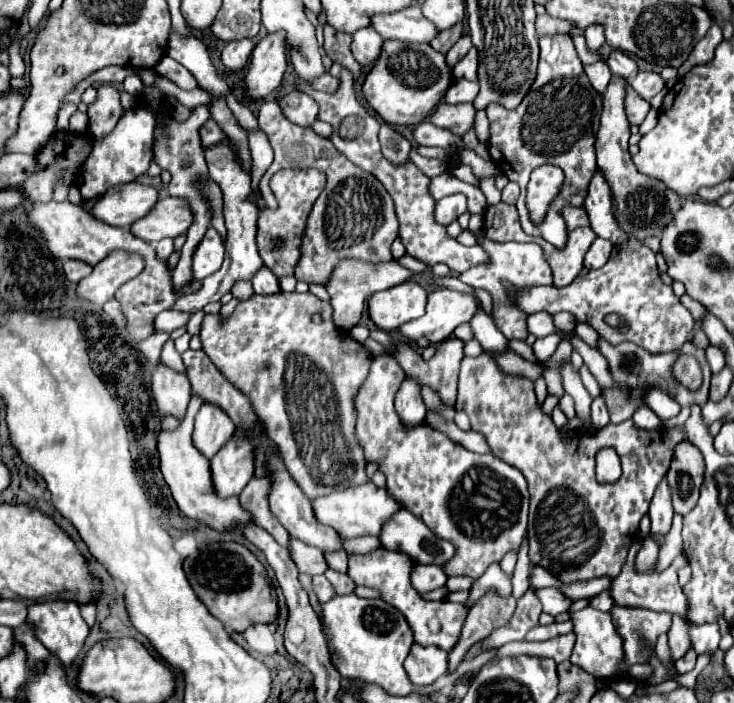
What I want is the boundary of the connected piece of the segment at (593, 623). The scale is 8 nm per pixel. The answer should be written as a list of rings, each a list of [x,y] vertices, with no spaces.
[[[586,606],[580,612],[572,614],[574,620],[574,634],[576,634],[576,644],[570,656],[572,664],[578,664],[582,670],[590,672],[594,678],[606,680],[612,676],[620,676],[618,672],[618,662],[622,658],[622,638],[616,634],[612,618],[608,612],[600,612],[592,606]]]

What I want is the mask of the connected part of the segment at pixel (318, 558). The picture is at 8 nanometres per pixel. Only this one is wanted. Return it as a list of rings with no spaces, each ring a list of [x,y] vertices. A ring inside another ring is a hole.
[[[294,538],[288,540],[288,554],[290,554],[290,560],[296,564],[298,572],[316,576],[316,574],[324,574],[324,570],[328,568],[322,556],[322,550],[302,544],[300,540],[294,540]]]

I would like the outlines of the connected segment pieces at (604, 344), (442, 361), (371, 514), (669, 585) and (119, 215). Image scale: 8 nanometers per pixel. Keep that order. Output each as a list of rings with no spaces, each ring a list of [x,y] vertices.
[[[598,338],[598,350],[600,350],[602,356],[608,360],[608,370],[610,370],[610,374],[612,374],[612,378],[614,378],[614,384],[618,384],[618,386],[630,386],[630,378],[632,378],[634,388],[636,388],[636,386],[660,388],[660,390],[668,392],[670,396],[674,396],[674,398],[680,402],[680,406],[706,404],[706,400],[708,400],[710,366],[708,366],[708,362],[706,362],[704,350],[700,350],[700,348],[688,348],[688,344],[686,344],[686,350],[690,350],[690,354],[696,356],[696,360],[700,362],[702,374],[704,374],[702,388],[698,388],[698,390],[694,390],[694,392],[690,392],[688,388],[682,388],[682,384],[678,384],[676,380],[670,380],[670,378],[668,378],[668,360],[674,360],[674,358],[676,358],[676,352],[670,352],[670,354],[650,354],[650,352],[646,352],[644,348],[638,348],[638,344],[622,342],[622,344],[612,346],[608,340],[602,340],[602,338]]]
[[[368,338],[368,340],[364,342],[364,346],[372,352],[372,356],[382,356],[382,354],[386,354],[386,356],[394,356],[394,358],[398,360],[398,364],[402,366],[402,370],[406,372],[408,378],[414,378],[414,380],[420,382],[422,386],[432,388],[432,390],[442,398],[444,404],[448,404],[448,406],[454,406],[454,404],[456,404],[458,368],[460,368],[460,360],[464,358],[464,352],[462,352],[464,342],[462,342],[462,340],[458,340],[458,338],[450,338],[450,340],[442,342],[442,344],[438,344],[436,354],[434,354],[434,356],[432,356],[428,361],[425,361],[421,355],[410,348],[406,342],[400,342],[400,340],[396,342],[394,352],[392,352],[390,348],[384,348],[380,342],[376,342],[376,340],[372,340],[372,338]]]
[[[366,482],[362,486],[350,486],[338,492],[332,492],[330,496],[320,496],[318,500],[312,500],[314,516],[320,524],[332,526],[342,538],[354,538],[364,534],[380,534],[382,524],[400,510],[400,504],[386,492],[386,488],[376,488],[372,482]]]
[[[642,539],[635,540],[628,551],[628,562],[626,566],[622,568],[620,576],[616,576],[612,582],[610,582],[610,596],[614,600],[614,604],[618,606],[640,606],[640,608],[652,608],[652,610],[668,610],[672,614],[686,614],[686,596],[678,584],[678,570],[682,566],[688,564],[686,556],[680,554],[674,558],[674,562],[664,570],[664,572],[654,572],[654,574],[638,574],[634,572],[634,560],[637,552],[642,547]]]
[[[128,182],[110,188],[92,206],[92,214],[106,224],[130,228],[136,220],[146,216],[158,202],[160,192],[150,184]]]

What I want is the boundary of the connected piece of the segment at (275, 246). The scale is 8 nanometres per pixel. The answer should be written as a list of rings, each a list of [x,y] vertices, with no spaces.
[[[282,170],[274,174],[272,192],[278,200],[278,210],[264,210],[258,218],[258,250],[264,266],[268,266],[276,276],[292,274],[300,258],[300,238],[306,226],[306,218],[312,204],[326,186],[326,176],[320,170]]]

